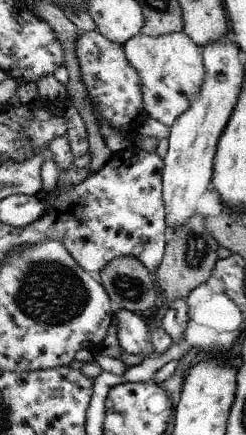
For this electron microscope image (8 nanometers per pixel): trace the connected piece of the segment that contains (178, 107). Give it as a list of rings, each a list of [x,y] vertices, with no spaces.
[[[183,31],[167,33],[161,37],[149,37],[139,32],[123,44],[123,49],[129,63],[139,75],[143,109],[146,114],[171,127],[175,119],[189,109],[191,99],[195,99],[195,95],[201,91],[201,85],[205,81],[201,48]]]

